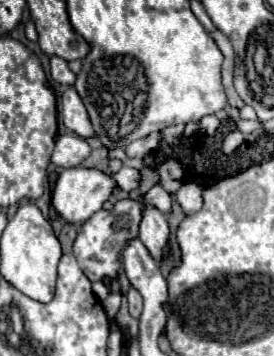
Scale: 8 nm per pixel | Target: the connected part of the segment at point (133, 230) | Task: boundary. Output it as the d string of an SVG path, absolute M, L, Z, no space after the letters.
M154 185L150 191L146 191L142 197L138 199L120 199L114 203L114 207L108 209L100 209L96 211L78 231L78 237L74 241L74 257L80 265L80 269L84 271L84 275L90 281L108 281L108 279L118 279L118 271L122 267L122 251L128 247L130 241L138 239L138 229L140 229L140 221L144 215L144 207L156 207L160 213L168 215L172 211L172 199L170 195L162 189L162 185Z

